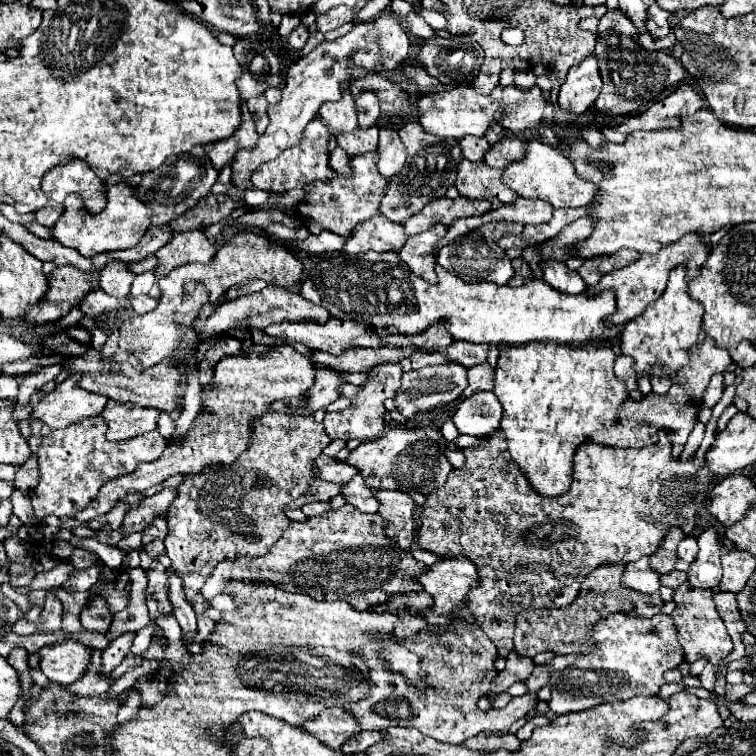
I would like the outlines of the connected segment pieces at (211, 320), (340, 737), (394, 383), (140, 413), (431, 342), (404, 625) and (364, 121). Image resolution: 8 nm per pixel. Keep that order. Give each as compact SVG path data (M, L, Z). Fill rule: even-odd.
M268 285L260 293L244 295L244 297L224 301L222 305L218 305L214 309L214 313L204 321L204 331L206 333L224 333L230 329L244 329L244 331L246 329L264 329L272 323L282 323L282 321L290 321L290 323L292 321L316 321L318 325L322 325L322 323L326 323L328 317L330 317L330 313L326 309L322 309L322 305L314 305L290 289Z
M340 707L324 709L316 719L304 721L302 727L308 733L314 733L316 739L320 739L324 745L330 745L332 749L340 749L344 739L348 739L352 733L360 731L354 717Z
M386 363L376 365L368 371L368 380L362 384L362 389L356 395L350 399L350 407L344 409L344 411L338 411L338 413L328 413L324 417L324 429L326 429L326 435L330 439L342 439L342 441L348 441L348 439L358 439L358 441L372 441L372 439L378 439L386 427L386 421L384 421L384 415L386 415L386 407L384 407L384 401L394 397L398 387L400 387L400 377L402 377L402 365L400 363Z
M110 401L112 407L106 407L102 411L102 417L108 425L106 437L110 441L122 441L122 439L132 439L136 435L142 435L146 431L156 429L156 419L160 411L148 409L148 407L136 407L132 403L116 403Z
M428 327L422 333L416 335L404 335L402 339L396 339L394 345L416 345L416 347L446 347L450 345L452 339L450 335L446 335L446 331L442 331L442 327ZM404 341L404 343L398 343Z
M396 609L396 611L392 611L392 613L398 615L398 621L396 621L396 625L394 625L394 636L398 639L408 639L408 637L416 635L418 629L422 629L422 627L428 625L424 619L412 617L412 615L406 613L404 609Z
M364 89L364 91L360 91L360 95L354 99L354 103L356 103L360 127L374 127L374 125L378 123L378 119L380 119L378 97L376 97L370 89Z

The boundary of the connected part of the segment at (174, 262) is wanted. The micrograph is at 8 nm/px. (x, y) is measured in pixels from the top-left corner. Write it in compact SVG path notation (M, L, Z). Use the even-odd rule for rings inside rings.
M184 231L184 233L174 233L170 243L166 243L166 247L158 249L156 259L158 261L156 270L156 282L154 287L150 289L150 297L160 299L160 289L158 289L158 281L166 271L172 271L174 267L180 267L184 263L208 263L214 257L214 247L212 243L206 239L206 235L202 231Z

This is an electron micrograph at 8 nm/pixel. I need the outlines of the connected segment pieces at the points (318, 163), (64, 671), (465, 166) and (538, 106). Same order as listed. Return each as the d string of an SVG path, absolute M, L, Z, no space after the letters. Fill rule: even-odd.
M312 119L306 125L304 137L300 139L298 145L282 151L282 155L278 155L278 159L264 163L254 175L252 175L252 183L256 189L262 191L288 191L288 189L296 189L296 187L306 187L312 181L322 181L328 179L330 173L334 173L328 167L328 139L330 139L330 131L328 127L320 121L320 119Z
M66 639L42 647L38 651L38 657L40 657L40 671L50 681L72 685L84 675L90 663L90 647L82 645L80 641Z
M462 159L456 169L456 183L454 187L462 197L468 199L480 199L480 197L498 197L502 203L514 201L518 195L510 191L506 185L502 185L500 179L502 171L494 171L488 167L482 167L482 163L470 163L468 159Z
M514 85L504 87L502 103L496 109L498 125L510 135L524 129L538 129L542 125L546 103L548 101L542 97L538 87L530 87L528 91L520 91Z

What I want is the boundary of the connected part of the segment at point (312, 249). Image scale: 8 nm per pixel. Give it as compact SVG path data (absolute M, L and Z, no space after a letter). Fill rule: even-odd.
M320 231L318 235L308 235L304 241L294 241L294 243L304 253L324 253L324 251L340 251L346 239L330 231Z

